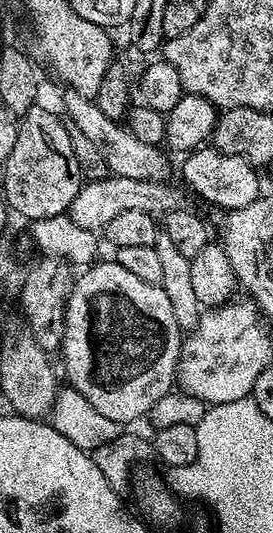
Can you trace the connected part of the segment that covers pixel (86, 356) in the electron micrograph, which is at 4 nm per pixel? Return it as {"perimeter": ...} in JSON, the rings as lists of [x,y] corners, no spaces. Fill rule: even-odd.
{"perimeter":[[[113,259],[101,261],[83,268],[70,289],[65,304],[60,356],[70,380],[67,381],[69,388],[80,391],[100,415],[129,423],[140,420],[145,413],[146,416],[153,414],[156,403],[175,388],[184,331],[176,323],[172,302],[164,295],[161,285],[144,283],[144,279],[132,275],[132,271],[120,267]]]}

